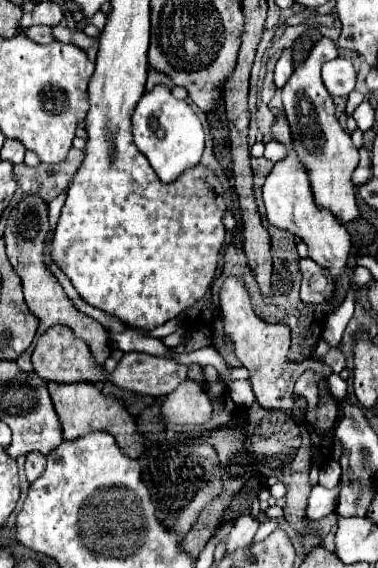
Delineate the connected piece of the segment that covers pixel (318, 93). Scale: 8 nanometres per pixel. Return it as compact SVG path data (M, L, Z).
M321 38L309 52L307 60L293 70L291 78L283 86L283 108L291 124L295 152L311 174L311 188L315 202L319 202L319 184L325 184L321 204L329 208L339 220L349 222L355 220L359 214L355 196L357 190L351 184L351 174L359 164L359 150L353 146L351 136L343 132L343 128L339 126L333 98L329 96L329 92L321 82L321 66L327 60L333 60L335 56L337 56L335 42L329 38Z

